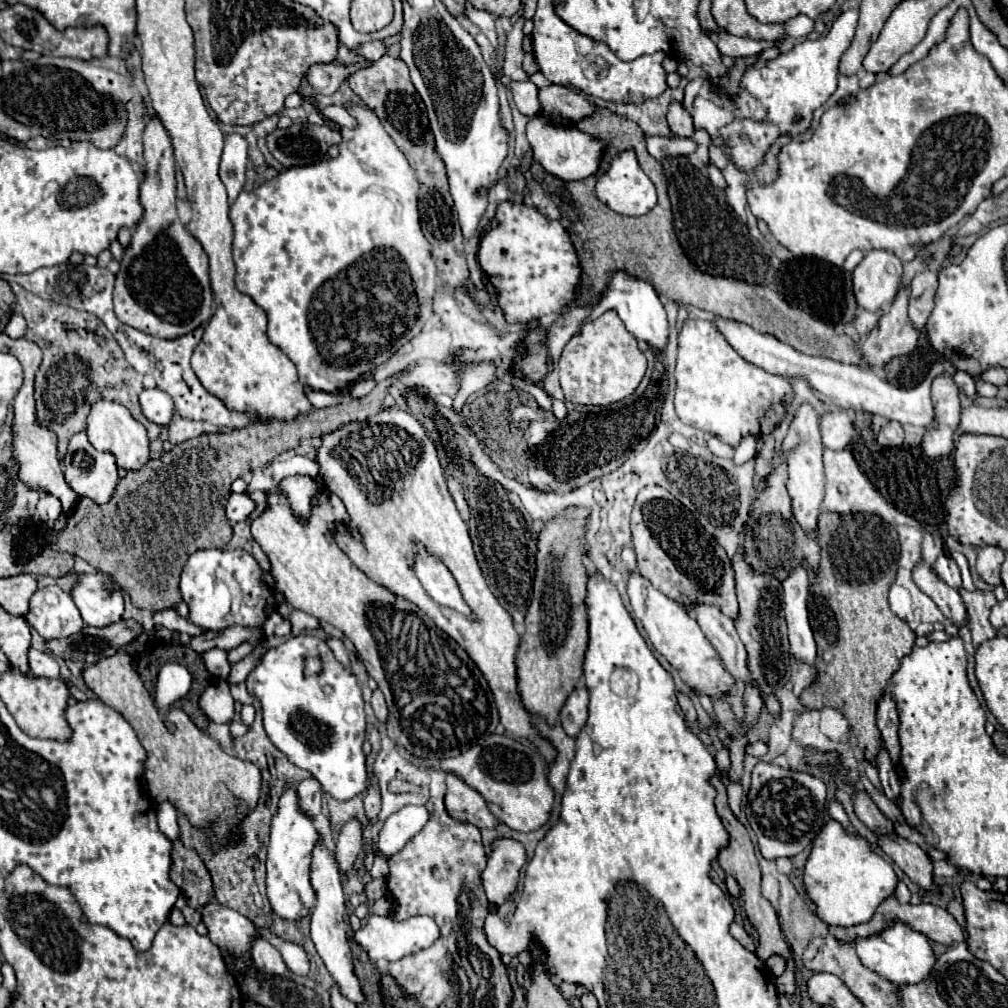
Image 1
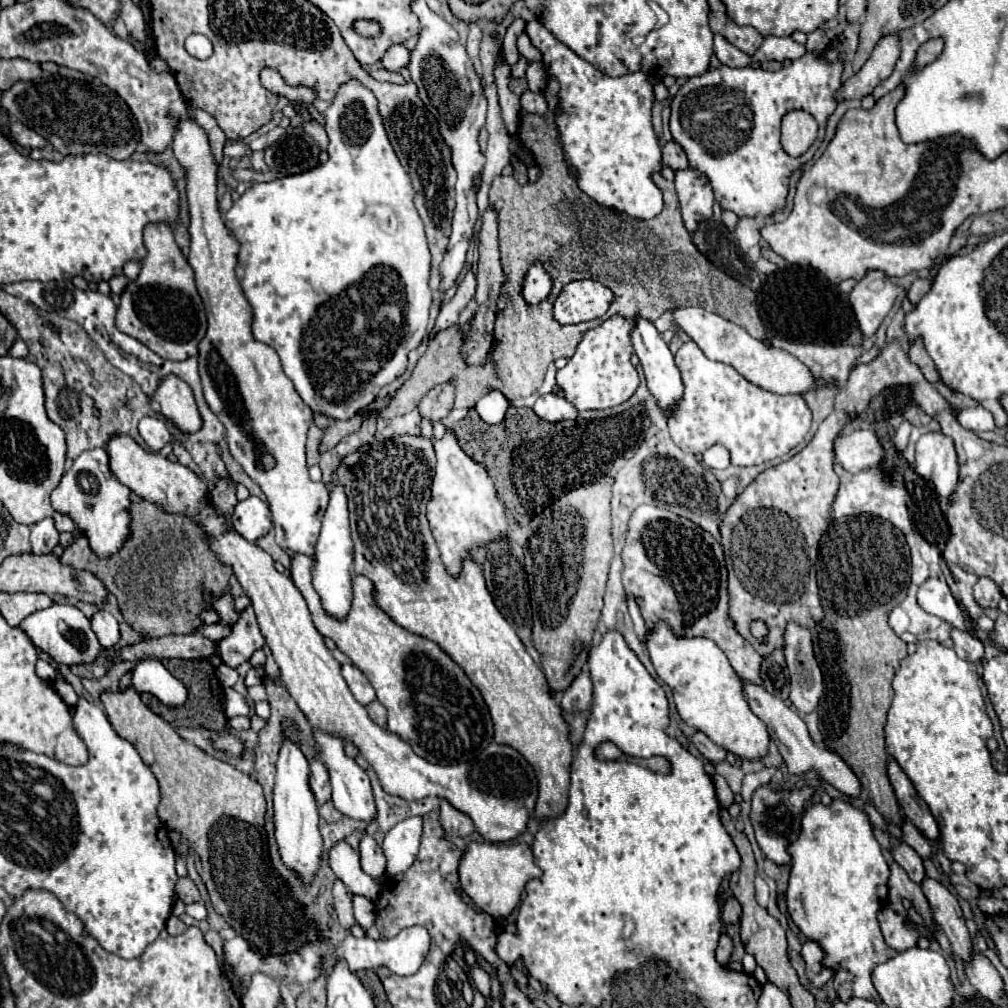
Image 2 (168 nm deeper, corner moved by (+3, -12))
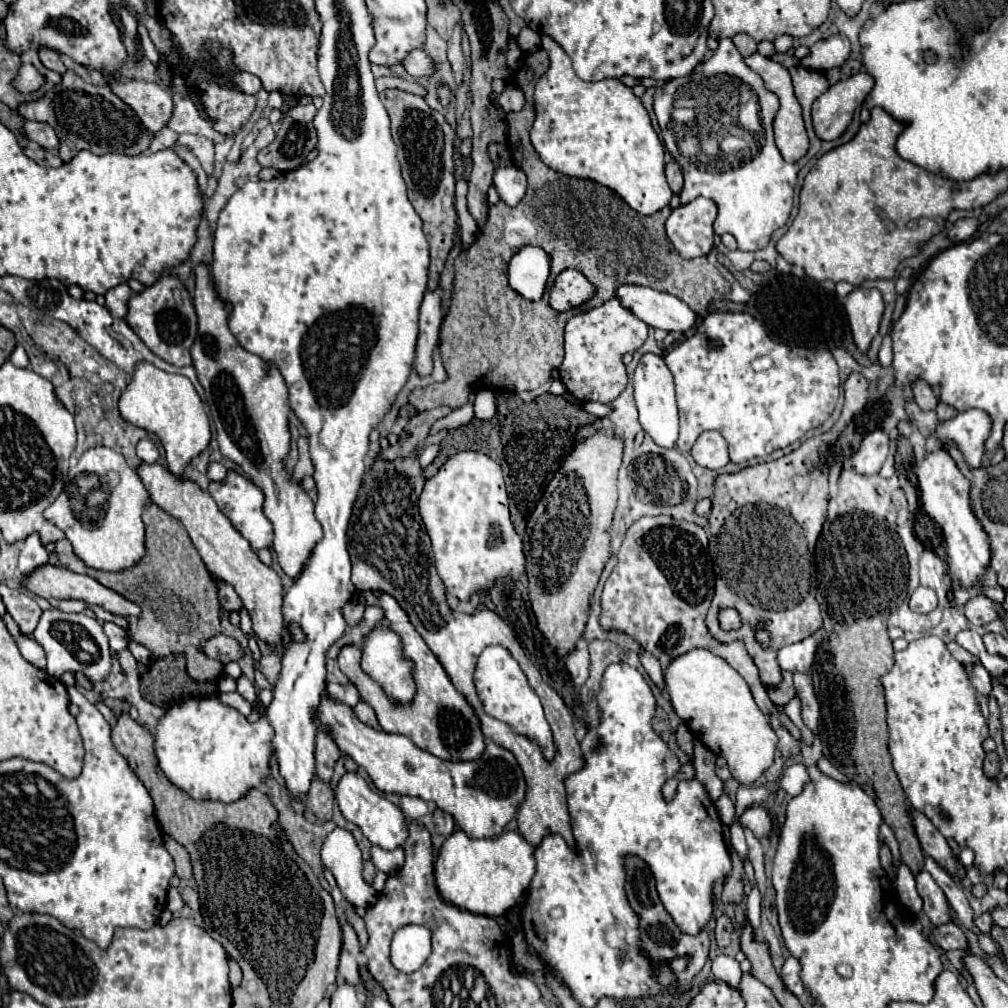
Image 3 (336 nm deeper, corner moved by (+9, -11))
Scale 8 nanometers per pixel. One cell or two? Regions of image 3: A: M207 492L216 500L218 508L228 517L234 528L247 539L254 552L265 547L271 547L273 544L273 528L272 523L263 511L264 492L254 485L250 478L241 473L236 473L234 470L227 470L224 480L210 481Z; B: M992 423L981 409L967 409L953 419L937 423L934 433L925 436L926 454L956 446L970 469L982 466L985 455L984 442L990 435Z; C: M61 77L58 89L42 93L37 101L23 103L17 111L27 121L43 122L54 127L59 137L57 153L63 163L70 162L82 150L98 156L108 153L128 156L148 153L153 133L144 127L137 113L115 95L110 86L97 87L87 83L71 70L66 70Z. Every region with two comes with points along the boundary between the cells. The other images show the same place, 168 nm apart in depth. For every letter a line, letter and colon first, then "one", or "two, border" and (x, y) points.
A: one
B: one
C: one

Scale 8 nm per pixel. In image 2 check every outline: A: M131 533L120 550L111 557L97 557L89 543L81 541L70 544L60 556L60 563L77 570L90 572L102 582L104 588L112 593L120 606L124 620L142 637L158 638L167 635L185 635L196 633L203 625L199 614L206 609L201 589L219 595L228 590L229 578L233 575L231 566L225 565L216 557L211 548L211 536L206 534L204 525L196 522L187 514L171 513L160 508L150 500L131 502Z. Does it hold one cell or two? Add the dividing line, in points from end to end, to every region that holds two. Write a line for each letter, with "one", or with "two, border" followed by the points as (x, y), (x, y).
A: one

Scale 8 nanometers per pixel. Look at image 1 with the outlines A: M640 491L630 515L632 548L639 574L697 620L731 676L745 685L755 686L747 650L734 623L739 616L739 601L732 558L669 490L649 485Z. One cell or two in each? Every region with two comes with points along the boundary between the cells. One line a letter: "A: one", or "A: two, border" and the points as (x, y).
A: two, border (686, 609), (694, 604), (713, 605), (733, 621)

